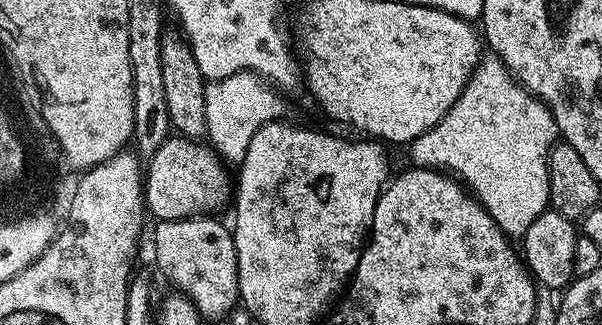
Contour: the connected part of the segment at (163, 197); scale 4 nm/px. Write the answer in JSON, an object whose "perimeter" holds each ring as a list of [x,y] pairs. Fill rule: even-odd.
{"perimeter":[[[179,134],[169,135],[168,140],[162,142],[162,146],[158,146],[158,150],[154,150],[154,154],[146,160],[142,185],[147,215],[156,216],[155,219],[161,221],[216,214],[234,196],[234,180],[228,177],[227,170],[207,143]]]}

